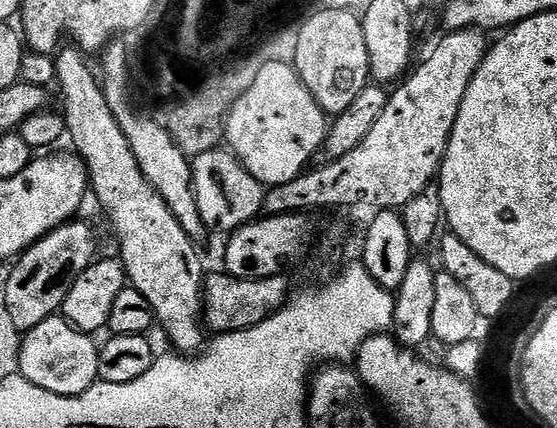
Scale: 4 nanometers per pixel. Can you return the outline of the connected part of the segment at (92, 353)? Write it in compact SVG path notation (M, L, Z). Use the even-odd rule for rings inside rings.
M61 314L40 321L22 337L18 358L18 374L32 385L40 385L48 393L57 395L83 395L89 387L99 382L97 342L89 335L78 331Z

